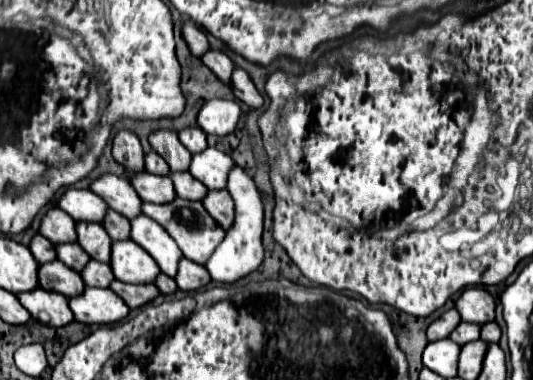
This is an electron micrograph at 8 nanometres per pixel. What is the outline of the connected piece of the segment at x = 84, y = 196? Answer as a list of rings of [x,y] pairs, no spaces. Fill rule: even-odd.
[[[66,190],[60,198],[58,206],[68,212],[76,222],[102,222],[104,212],[108,212],[108,204],[92,190]]]

